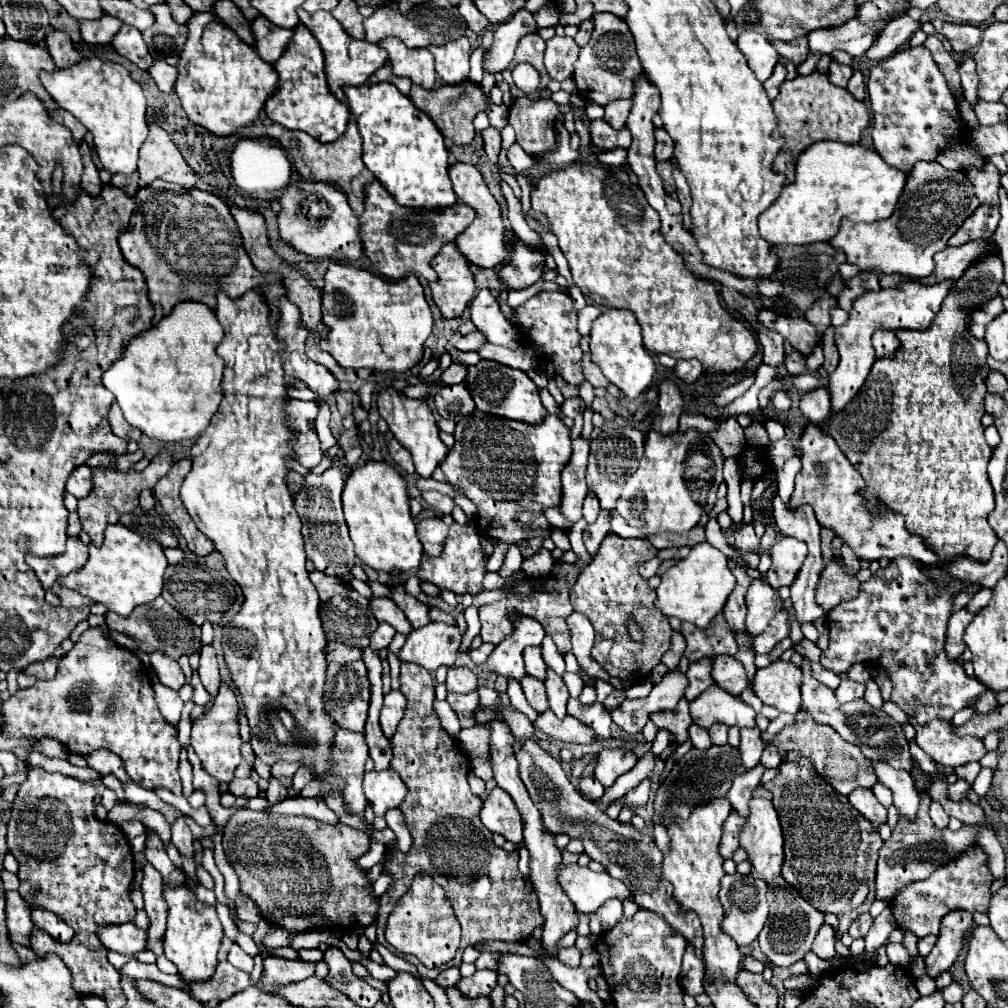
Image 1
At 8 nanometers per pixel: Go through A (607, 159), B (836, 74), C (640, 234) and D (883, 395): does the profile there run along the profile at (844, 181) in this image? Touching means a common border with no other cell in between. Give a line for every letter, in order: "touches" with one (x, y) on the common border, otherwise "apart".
A: apart
B: apart
C: apart
D: apart

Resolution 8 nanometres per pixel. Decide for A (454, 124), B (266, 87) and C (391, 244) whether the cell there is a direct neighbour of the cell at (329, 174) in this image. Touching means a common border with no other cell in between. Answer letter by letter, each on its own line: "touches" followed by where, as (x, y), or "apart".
A: apart
B: apart
C: touches (364, 196)

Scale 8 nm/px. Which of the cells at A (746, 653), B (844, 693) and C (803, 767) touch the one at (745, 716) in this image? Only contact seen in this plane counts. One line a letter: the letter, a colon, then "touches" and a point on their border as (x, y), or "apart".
A: apart
B: apart
C: apart

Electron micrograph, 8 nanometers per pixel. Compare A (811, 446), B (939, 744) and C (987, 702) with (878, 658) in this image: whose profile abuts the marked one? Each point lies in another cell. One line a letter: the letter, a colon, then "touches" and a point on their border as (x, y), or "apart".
A: touches (917, 560)
B: touches (931, 720)
C: touches (976, 697)

